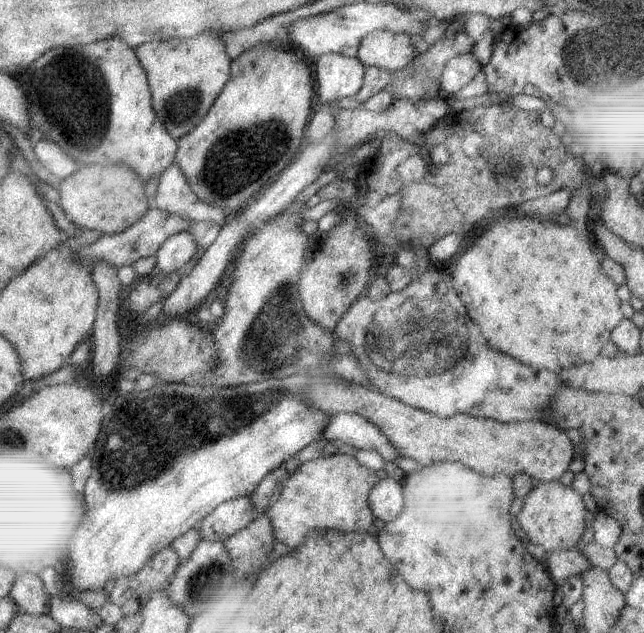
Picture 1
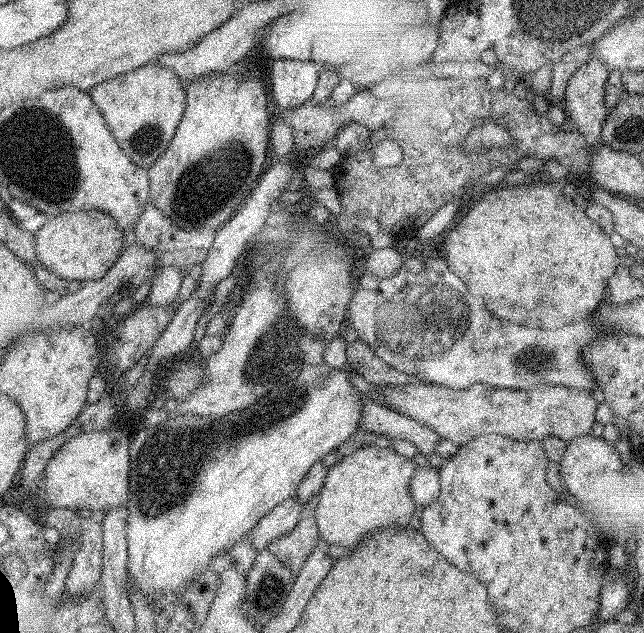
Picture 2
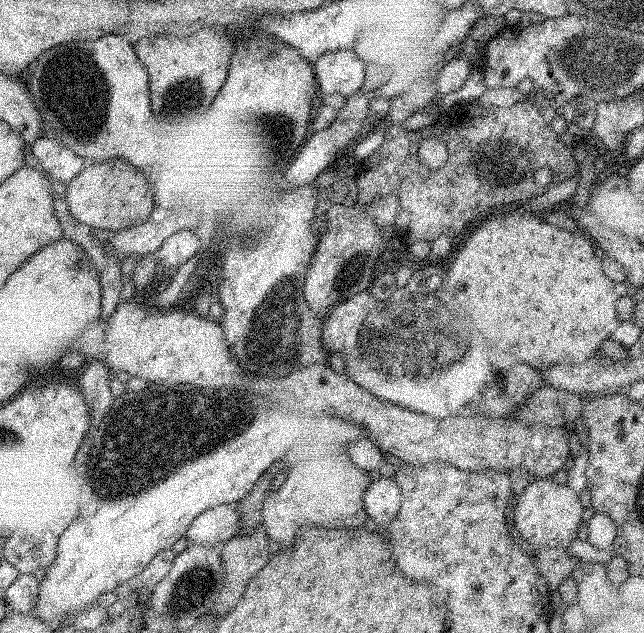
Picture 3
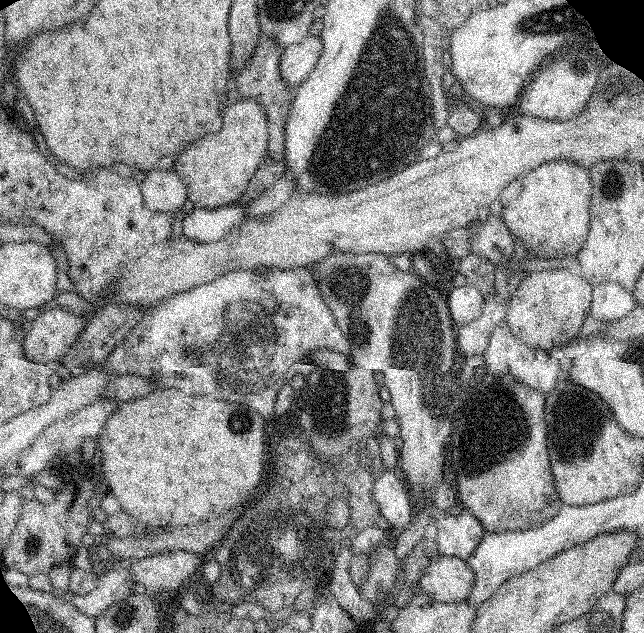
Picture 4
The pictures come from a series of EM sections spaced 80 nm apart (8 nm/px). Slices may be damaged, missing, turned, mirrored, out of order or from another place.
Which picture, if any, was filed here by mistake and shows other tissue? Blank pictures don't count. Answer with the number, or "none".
none

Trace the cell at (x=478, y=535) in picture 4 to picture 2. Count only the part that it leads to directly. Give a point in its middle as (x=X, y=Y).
(x=293, y=82)

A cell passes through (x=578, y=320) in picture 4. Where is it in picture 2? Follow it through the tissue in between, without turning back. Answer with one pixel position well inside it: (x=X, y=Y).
(x=81, y=247)

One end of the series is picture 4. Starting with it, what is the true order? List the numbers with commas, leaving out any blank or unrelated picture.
4, 3, 1, 2

